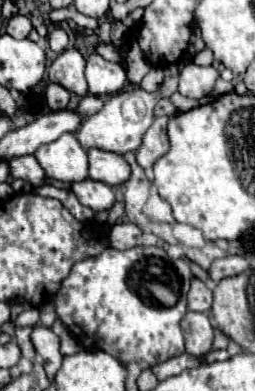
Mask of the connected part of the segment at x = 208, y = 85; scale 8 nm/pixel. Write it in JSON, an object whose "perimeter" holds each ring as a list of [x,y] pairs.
{"perimeter":[[[190,63],[180,71],[178,93],[184,97],[200,99],[214,89],[216,77],[218,77],[218,71],[214,67],[200,67],[196,63]]]}

